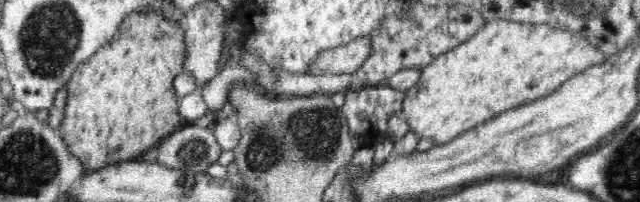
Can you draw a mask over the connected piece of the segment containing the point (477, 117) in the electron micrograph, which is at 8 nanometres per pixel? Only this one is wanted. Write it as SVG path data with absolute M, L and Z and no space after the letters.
M492 19L460 45L437 56L421 70L417 82L405 91L402 117L420 140L444 145L469 129L499 116L512 108L532 103L555 92L567 79L604 62L607 54L593 47L584 37L570 31L552 29L549 25L528 25L521 21Z

